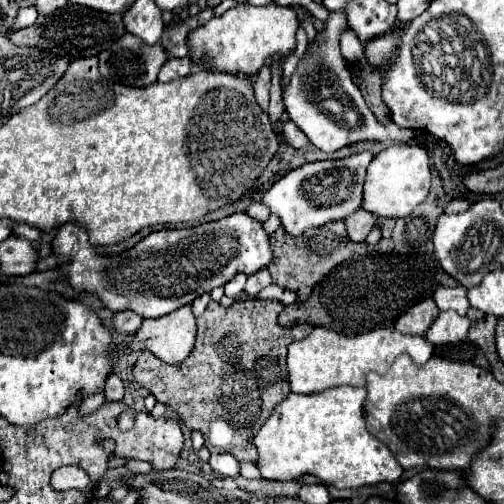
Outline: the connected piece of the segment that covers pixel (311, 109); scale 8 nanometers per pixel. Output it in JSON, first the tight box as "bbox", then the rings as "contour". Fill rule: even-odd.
{"bbox":[284,12,414,152],"contour":[[[332,12],[332,16],[326,20],[326,30],[316,34],[314,42],[310,42],[312,56],[298,64],[290,86],[284,90],[284,106],[288,110],[290,120],[322,152],[336,152],[356,142],[410,142],[414,138],[414,130],[398,128],[392,122],[378,122],[378,118],[366,106],[358,86],[350,80],[348,70],[344,66],[344,58],[338,48],[340,32],[346,26],[346,16],[342,12]],[[324,86],[334,90],[332,96],[322,96]]]}

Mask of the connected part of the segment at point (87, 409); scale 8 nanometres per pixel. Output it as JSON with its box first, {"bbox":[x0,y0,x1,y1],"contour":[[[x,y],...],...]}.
{"bbox":[80,392,104,414],"contour":[[[94,392],[94,394],[88,394],[80,406],[80,412],[82,414],[90,414],[94,412],[100,404],[104,404],[104,392]]]}

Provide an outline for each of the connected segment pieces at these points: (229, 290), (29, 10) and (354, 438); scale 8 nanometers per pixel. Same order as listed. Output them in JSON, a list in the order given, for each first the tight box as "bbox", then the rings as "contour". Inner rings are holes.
[{"bbox":[224,274,246,298],"contour":[[[240,274],[240,276],[236,276],[236,278],[232,278],[226,286],[224,286],[224,292],[226,292],[226,296],[232,296],[232,298],[236,298],[240,292],[244,292],[244,284],[246,284],[246,276],[244,274]]]},{"bbox":[12,6,38,30],"contour":[[[22,6],[20,8],[20,14],[18,14],[18,18],[16,18],[16,22],[14,22],[14,26],[12,26],[12,30],[18,30],[18,28],[24,28],[24,26],[32,26],[34,22],[36,22],[36,18],[38,18],[38,12],[36,12],[36,6]]]},{"bbox":[254,386,402,488],"contour":[[[338,386],[318,394],[290,394],[284,402],[276,406],[276,412],[266,420],[260,432],[254,436],[254,444],[258,448],[258,462],[262,478],[268,480],[294,480],[304,474],[320,478],[328,486],[336,488],[362,488],[378,482],[400,482],[402,468],[390,454],[388,446],[374,438],[364,420],[364,404],[366,404],[366,390],[354,386]]]}]

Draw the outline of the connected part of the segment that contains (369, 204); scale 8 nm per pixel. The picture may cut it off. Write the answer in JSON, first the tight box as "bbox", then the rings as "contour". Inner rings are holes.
{"bbox":[362,144,430,218],"contour":[[[394,144],[384,148],[374,156],[368,166],[364,182],[364,202],[362,208],[376,212],[382,218],[404,218],[424,202],[430,190],[430,158],[424,146],[406,146]]]}

